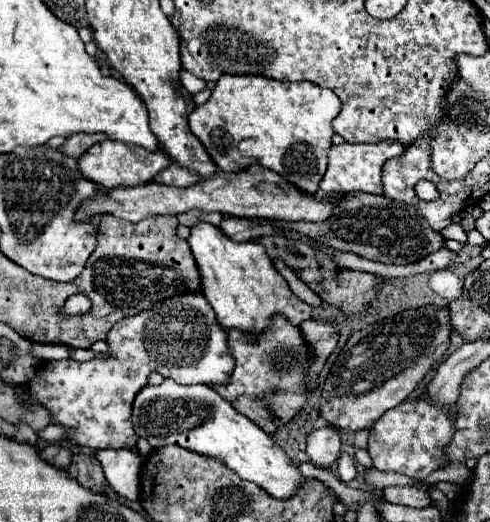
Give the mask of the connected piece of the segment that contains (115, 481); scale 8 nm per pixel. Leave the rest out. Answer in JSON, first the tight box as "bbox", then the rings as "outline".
{"bbox":[97,448,143,502],"outline":[[[117,448],[117,450],[101,450],[97,452],[97,460],[103,466],[107,482],[127,500],[139,502],[141,492],[141,470],[143,470],[143,458],[135,454],[129,448]]]}

